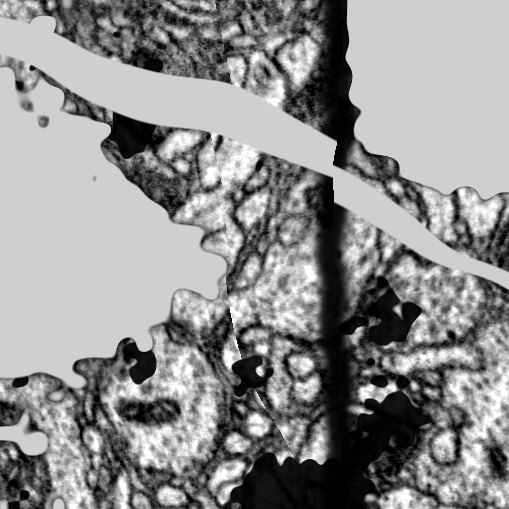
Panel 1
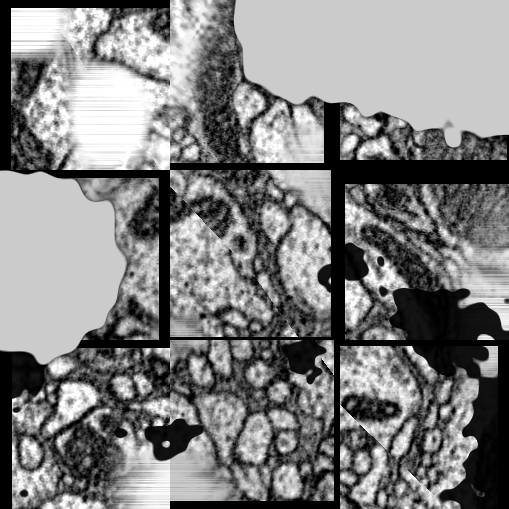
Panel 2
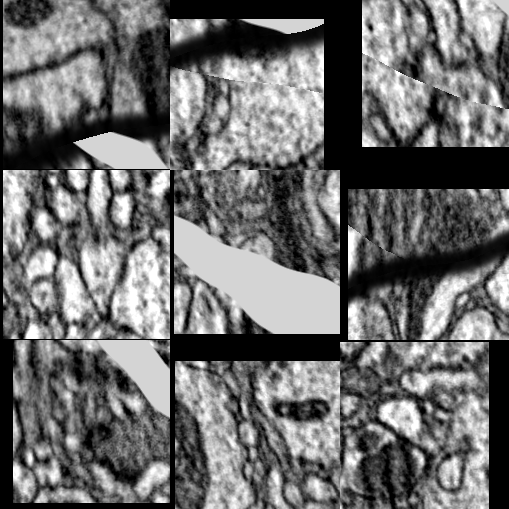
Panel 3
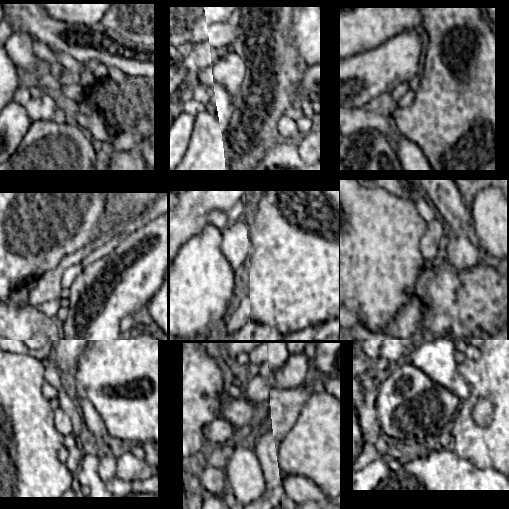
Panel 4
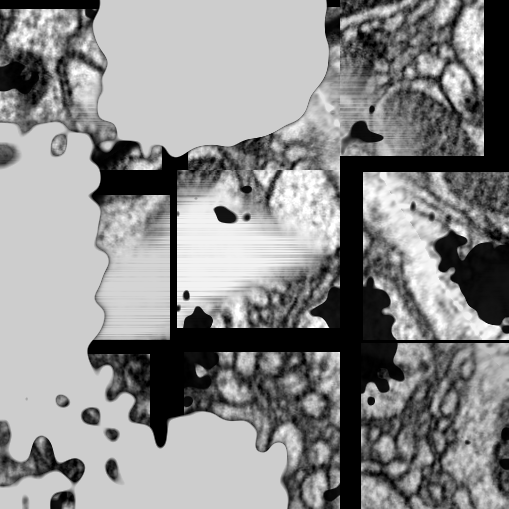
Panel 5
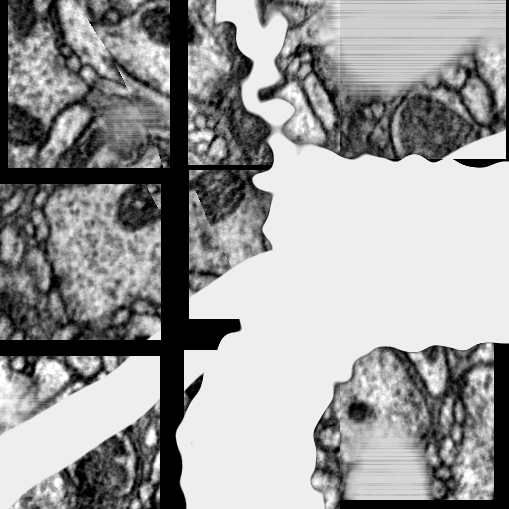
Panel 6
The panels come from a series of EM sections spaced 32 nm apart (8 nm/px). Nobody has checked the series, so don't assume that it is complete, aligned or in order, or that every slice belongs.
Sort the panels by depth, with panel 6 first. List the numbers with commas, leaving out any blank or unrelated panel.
6, 5, 4, 2, 3, 1

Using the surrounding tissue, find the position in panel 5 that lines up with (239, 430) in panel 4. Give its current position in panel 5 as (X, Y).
(289, 403)

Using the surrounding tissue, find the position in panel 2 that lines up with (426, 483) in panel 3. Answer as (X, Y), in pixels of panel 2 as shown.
(53, 464)

